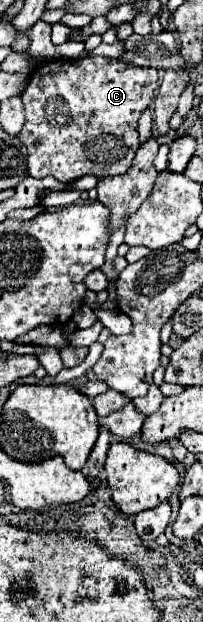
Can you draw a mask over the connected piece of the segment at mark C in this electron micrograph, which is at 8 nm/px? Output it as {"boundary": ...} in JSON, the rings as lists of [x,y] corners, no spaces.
{"boundary":[[[89,56],[83,60],[57,58],[39,64],[31,74],[25,92],[21,94],[25,104],[25,126],[17,136],[29,152],[29,176],[53,176],[61,182],[73,182],[87,174],[97,178],[125,174],[133,164],[135,152],[139,148],[137,120],[141,112],[149,108],[157,88],[159,76],[155,68],[129,66],[105,56]]]}

